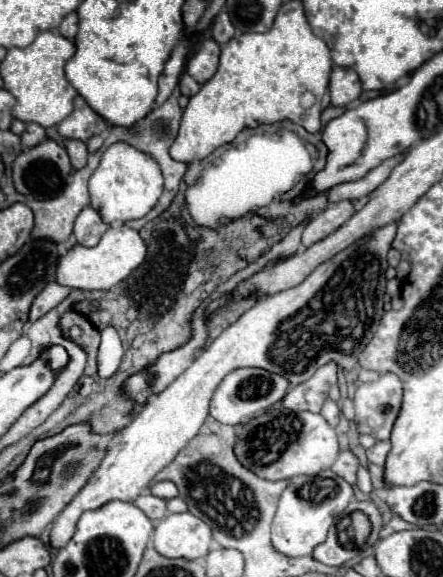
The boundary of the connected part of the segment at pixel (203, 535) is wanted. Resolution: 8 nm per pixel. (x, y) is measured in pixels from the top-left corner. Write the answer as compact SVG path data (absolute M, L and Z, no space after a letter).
M169 513L163 517L153 533L153 547L163 557L171 559L199 559L209 553L211 529L199 517L185 513Z

